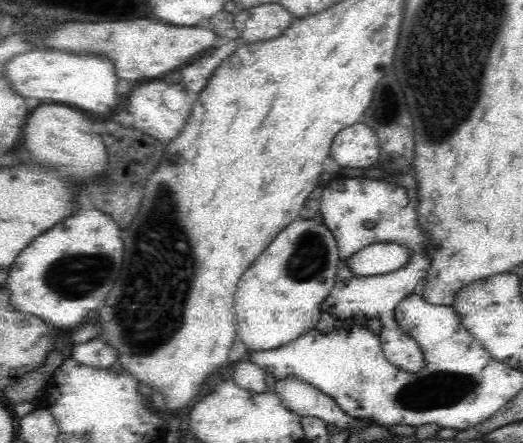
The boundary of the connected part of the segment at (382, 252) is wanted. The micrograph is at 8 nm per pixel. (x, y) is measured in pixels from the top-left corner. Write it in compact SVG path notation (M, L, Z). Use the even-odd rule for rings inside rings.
M375 242L352 254L346 265L355 276L389 274L405 267L410 252L395 242Z

